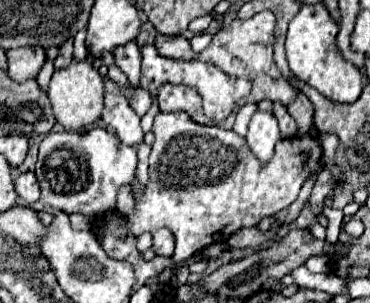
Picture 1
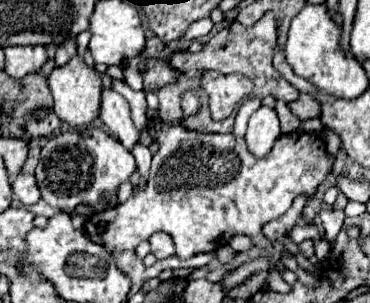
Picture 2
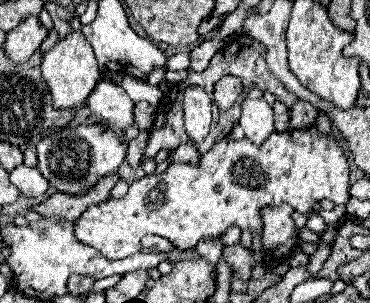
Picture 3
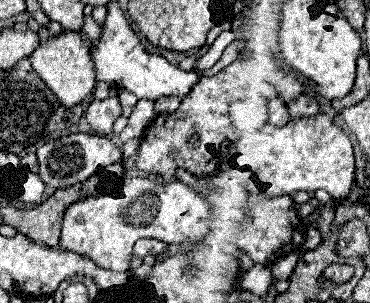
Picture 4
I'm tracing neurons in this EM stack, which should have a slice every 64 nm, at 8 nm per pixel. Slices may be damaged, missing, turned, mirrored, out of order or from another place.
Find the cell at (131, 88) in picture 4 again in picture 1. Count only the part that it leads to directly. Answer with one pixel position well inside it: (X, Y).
(115, 22)

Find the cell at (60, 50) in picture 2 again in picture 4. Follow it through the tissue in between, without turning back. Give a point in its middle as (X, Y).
(33, 7)

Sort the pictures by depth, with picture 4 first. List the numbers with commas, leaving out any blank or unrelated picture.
4, 3, 2, 1

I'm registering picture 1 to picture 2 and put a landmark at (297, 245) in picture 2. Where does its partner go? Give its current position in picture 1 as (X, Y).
(298, 245)

